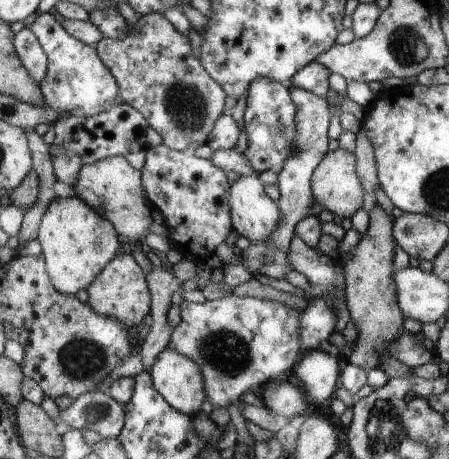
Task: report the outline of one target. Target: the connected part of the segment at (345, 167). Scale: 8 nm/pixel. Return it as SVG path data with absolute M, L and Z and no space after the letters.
M338 148L326 153L322 162L314 169L311 176L311 191L313 199L340 218L351 218L356 212L366 207L365 192L362 180L358 175L358 159L352 152Z

